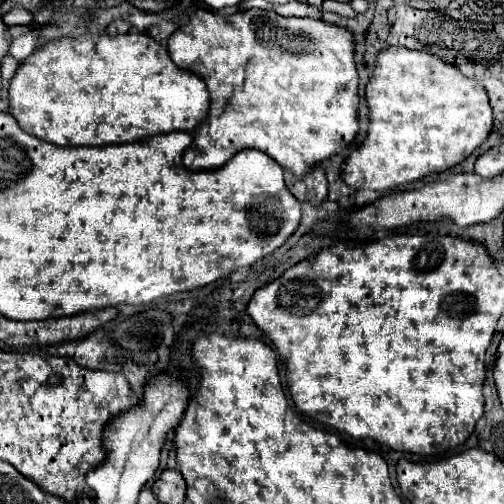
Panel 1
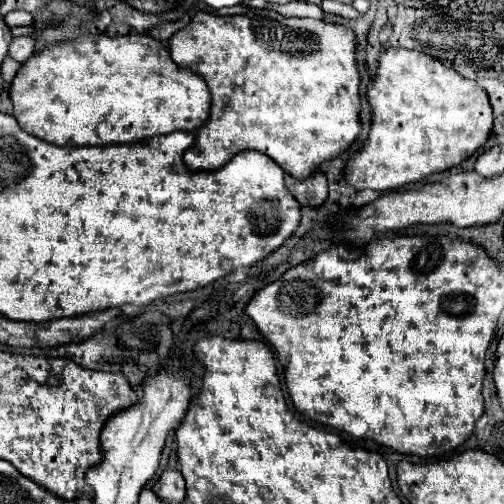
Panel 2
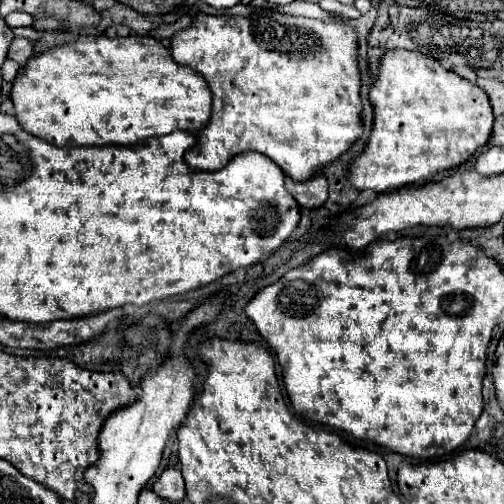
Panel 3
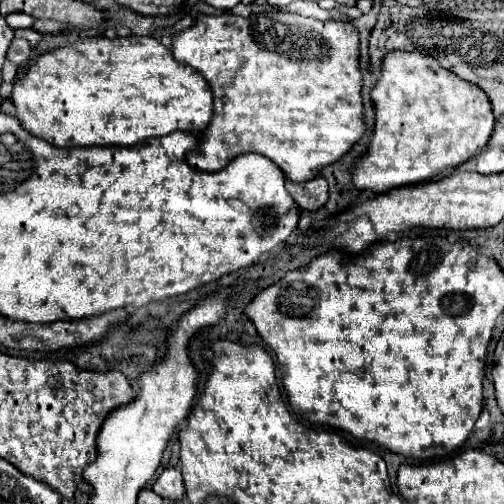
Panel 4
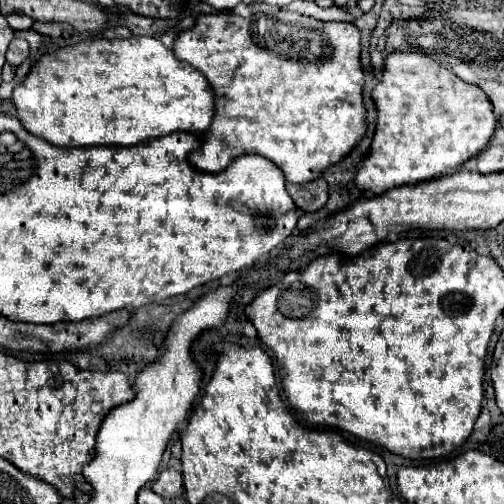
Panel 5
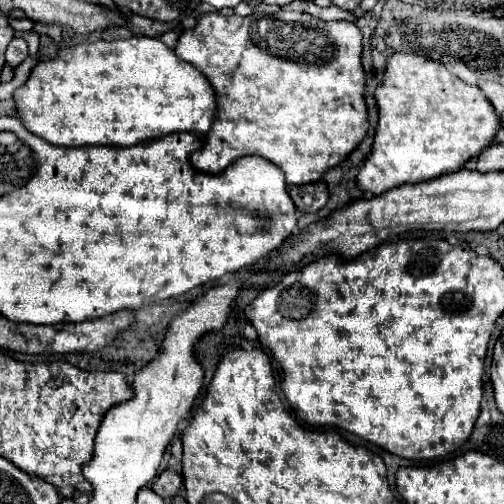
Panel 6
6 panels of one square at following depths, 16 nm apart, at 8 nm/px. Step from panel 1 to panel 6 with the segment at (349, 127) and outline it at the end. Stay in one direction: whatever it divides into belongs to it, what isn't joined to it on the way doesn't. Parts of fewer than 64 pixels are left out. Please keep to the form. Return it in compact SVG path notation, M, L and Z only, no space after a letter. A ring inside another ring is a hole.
M268 8L268 10L256 10L250 16L220 16L216 12L206 14L198 20L198 26L194 30L186 30L178 42L174 52L190 62L192 66L196 66L200 72L204 72L204 76L210 80L214 92L216 92L216 100L218 100L218 114L216 120L212 124L212 130L204 136L204 146L200 150L196 150L190 156L190 162L196 170L200 172L208 172L208 174L220 174L226 170L226 166L230 166L232 162L236 162L238 158L244 156L262 156L266 160L270 160L272 164L276 164L284 174L286 174L286 182L292 186L304 186L304 184L312 184L324 178L324 174L338 166L340 162L344 162L352 150L362 142L362 138L368 134L370 122L368 122L368 106L364 100L364 88L366 88L366 72L362 66L362 30L350 22L350 20L338 20L338 22L326 22L320 18L314 18L310 14L300 14L300 12L292 12L286 8Z

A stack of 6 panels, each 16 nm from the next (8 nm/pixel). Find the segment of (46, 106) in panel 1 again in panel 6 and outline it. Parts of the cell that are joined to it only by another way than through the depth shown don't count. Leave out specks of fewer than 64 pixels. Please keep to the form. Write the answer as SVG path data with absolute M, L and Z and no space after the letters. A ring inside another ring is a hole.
M148 36L112 42L98 40L94 44L82 42L64 48L56 58L46 58L32 68L26 84L14 92L14 100L24 126L56 146L134 146L174 132L192 132L204 138L204 132L212 128L212 118L216 118L216 94L204 80L204 74L196 72L192 64L184 64L158 38Z

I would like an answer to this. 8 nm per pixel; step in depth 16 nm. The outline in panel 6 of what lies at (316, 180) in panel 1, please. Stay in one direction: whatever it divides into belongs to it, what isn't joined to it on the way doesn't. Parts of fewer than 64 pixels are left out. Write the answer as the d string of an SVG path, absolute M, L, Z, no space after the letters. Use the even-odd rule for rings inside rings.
M322 180L314 182L310 186L308 184L306 186L288 186L288 192L290 192L296 208L302 214L316 212L328 202L328 190L326 190L326 184Z

